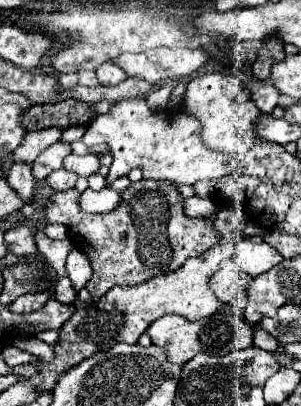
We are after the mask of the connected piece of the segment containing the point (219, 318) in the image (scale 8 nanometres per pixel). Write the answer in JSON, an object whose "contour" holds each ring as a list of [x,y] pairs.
{"contour":[[[221,310],[221,312],[213,314],[213,316],[197,320],[197,322],[189,322],[183,316],[167,314],[167,316],[159,318],[159,320],[155,320],[147,328],[147,334],[151,336],[153,344],[165,348],[169,360],[173,364],[179,364],[179,366],[189,362],[199,352],[209,354],[209,356],[227,356],[229,352],[235,352],[235,350],[241,350],[241,348],[247,348],[247,346],[253,344],[251,326],[245,324],[245,320],[239,320],[229,310]]]}

